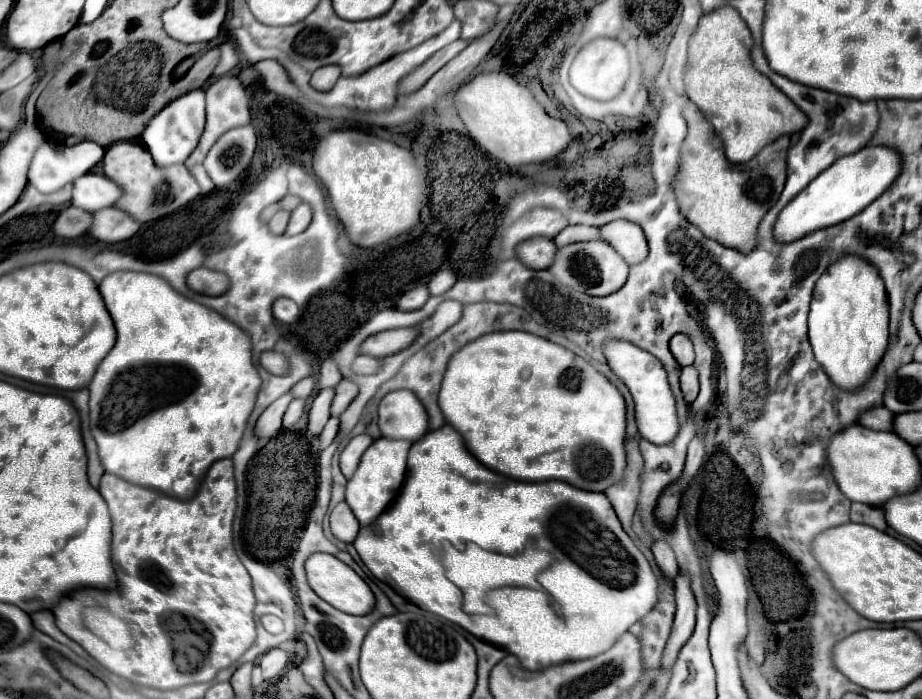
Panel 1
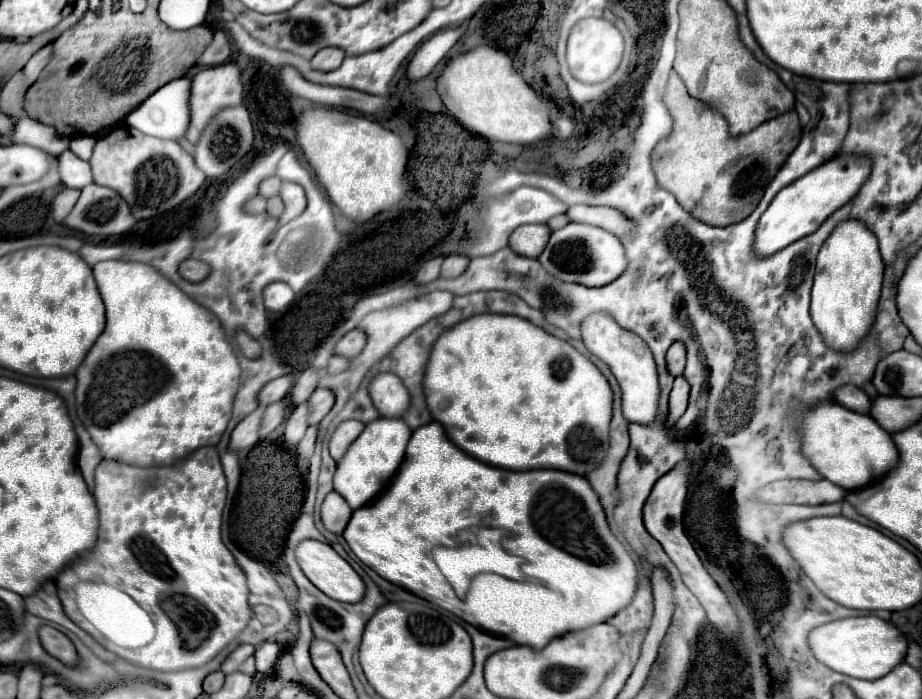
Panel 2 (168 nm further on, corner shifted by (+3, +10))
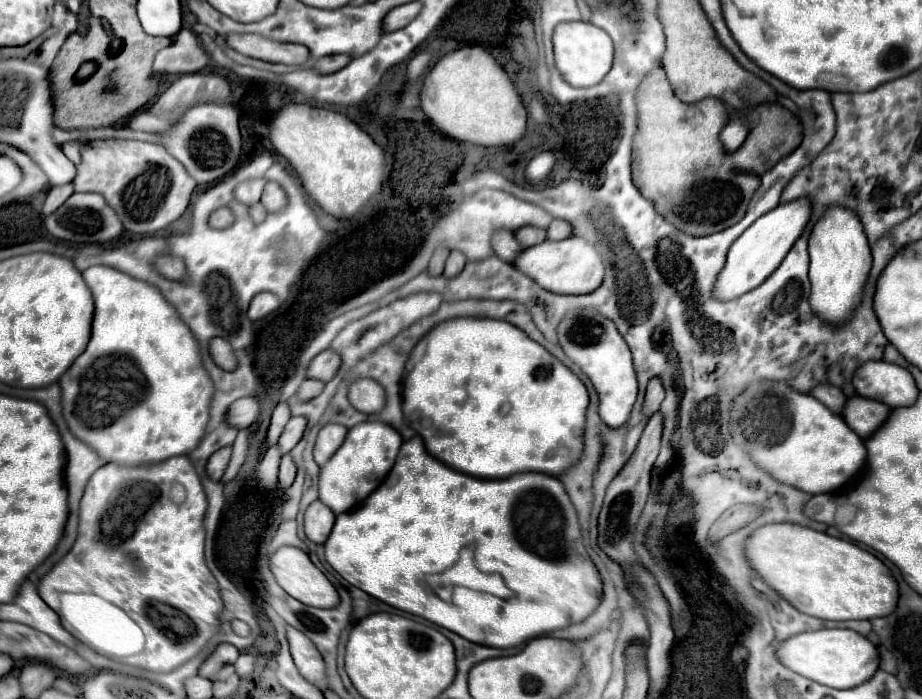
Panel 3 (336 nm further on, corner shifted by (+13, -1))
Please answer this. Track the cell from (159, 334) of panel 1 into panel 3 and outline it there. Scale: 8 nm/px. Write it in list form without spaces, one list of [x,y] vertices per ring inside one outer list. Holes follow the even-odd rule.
[[[104,265],[88,267],[82,275],[84,275],[86,285],[92,291],[96,311],[94,311],[94,323],[92,323],[92,337],[90,337],[90,343],[88,343],[86,351],[72,363],[72,367],[60,379],[62,413],[64,413],[64,419],[66,419],[72,435],[76,439],[82,439],[82,443],[86,443],[88,447],[94,447],[94,451],[98,451],[98,455],[106,463],[150,465],[150,463],[166,461],[166,459],[176,457],[176,455],[188,455],[190,451],[194,451],[194,447],[198,447],[198,441],[202,441],[202,437],[206,433],[206,425],[210,421],[210,403],[212,403],[212,395],[214,395],[214,381],[212,381],[210,373],[204,369],[202,359],[200,359],[200,343],[192,335],[190,327],[180,319],[178,311],[162,297],[158,287],[154,287],[146,281],[134,279],[134,277],[122,273],[122,271],[112,269],[112,267],[104,267]]]

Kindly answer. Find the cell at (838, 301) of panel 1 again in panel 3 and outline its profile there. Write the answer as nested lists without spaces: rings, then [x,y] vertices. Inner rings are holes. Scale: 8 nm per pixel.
[[[828,209],[826,215],[814,225],[810,241],[810,309],[818,319],[828,325],[842,325],[854,309],[862,301],[864,285],[868,281],[868,273],[872,267],[870,245],[864,235],[862,223],[858,221],[856,213],[846,209]]]

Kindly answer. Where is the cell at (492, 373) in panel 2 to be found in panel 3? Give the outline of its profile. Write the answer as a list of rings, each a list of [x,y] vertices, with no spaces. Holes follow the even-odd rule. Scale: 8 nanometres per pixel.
[[[460,317],[460,319],[450,319],[450,321],[436,325],[412,349],[410,359],[406,363],[404,379],[402,379],[404,419],[424,439],[428,453],[456,471],[462,471],[472,477],[482,477],[482,479],[506,479],[506,477],[522,473],[522,471],[524,473],[534,471],[534,473],[558,477],[558,475],[562,475],[562,471],[566,471],[566,467],[574,467],[574,463],[578,463],[578,459],[582,457],[582,431],[586,427],[586,403],[590,403],[590,397],[588,397],[584,383],[566,365],[562,365],[554,355],[550,355],[542,345],[538,345],[530,337],[526,337],[526,333],[522,329],[518,329],[506,321],[494,321],[494,319]]]

